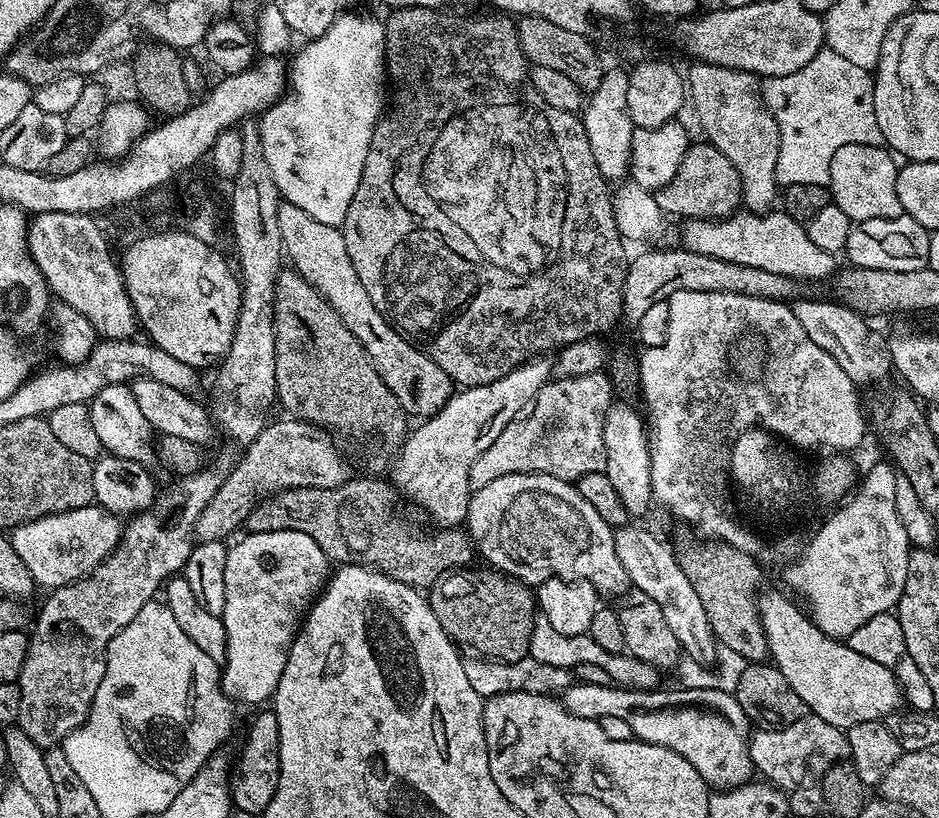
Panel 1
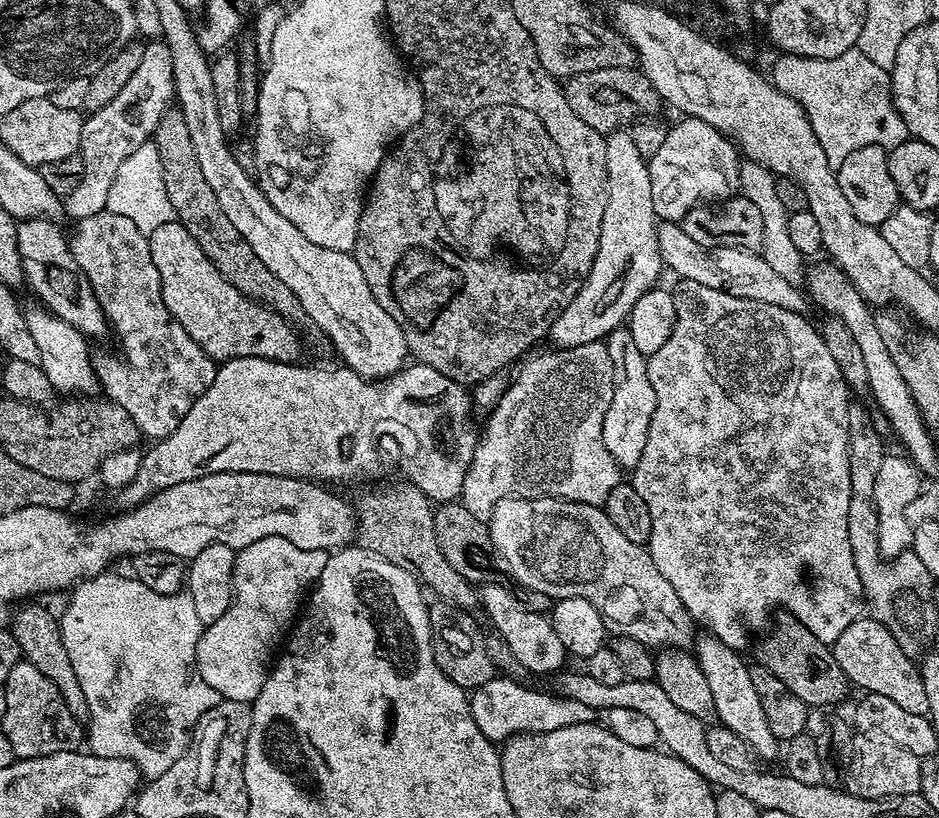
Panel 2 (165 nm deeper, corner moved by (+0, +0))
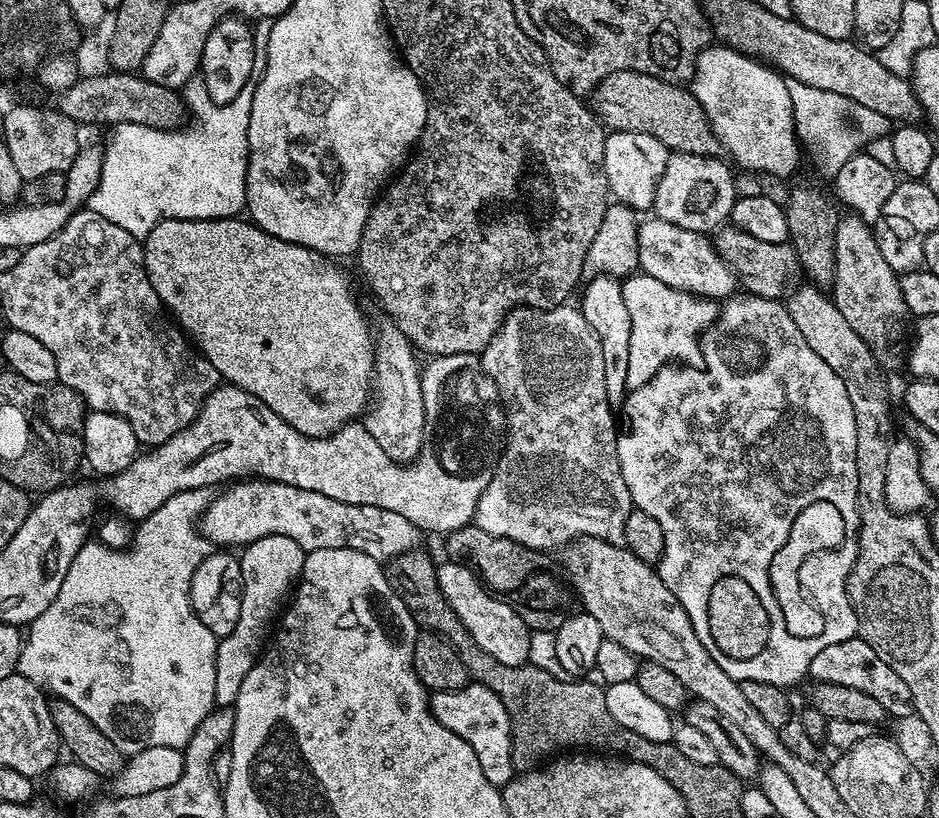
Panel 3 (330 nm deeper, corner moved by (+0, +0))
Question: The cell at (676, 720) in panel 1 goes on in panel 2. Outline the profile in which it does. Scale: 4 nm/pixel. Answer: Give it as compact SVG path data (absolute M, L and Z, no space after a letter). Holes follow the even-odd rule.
M497 674L490 682L471 693L468 709L472 711L474 722L478 722L478 730L482 730L482 734L486 734L488 740L503 742L524 732L549 732L562 726L591 724L597 719L598 712L595 708L582 706L582 702L572 700L563 694L551 696L548 692L527 688L526 685L512 679L516 678Z

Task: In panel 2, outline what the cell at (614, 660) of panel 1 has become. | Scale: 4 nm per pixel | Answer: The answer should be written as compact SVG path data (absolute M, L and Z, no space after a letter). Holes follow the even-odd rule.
M489 582L483 585L478 596L479 603L484 604L484 612L492 619L492 624L496 627L499 639L505 648L511 652L516 659L517 665L521 669L529 668L532 672L556 672L559 673L565 667L566 653L562 646L562 638L554 634L552 621L543 612L530 610L523 603L512 597L512 592L508 588L503 588L500 582Z

